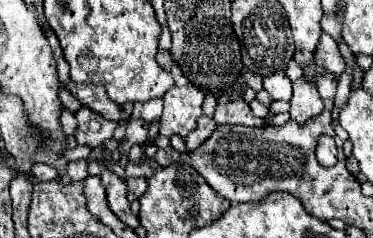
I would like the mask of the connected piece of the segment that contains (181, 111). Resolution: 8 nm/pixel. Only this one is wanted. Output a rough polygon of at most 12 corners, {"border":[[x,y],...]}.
{"border":[[157,52],[175,86],[163,96],[163,136],[187,136],[203,114],[203,94]]}

